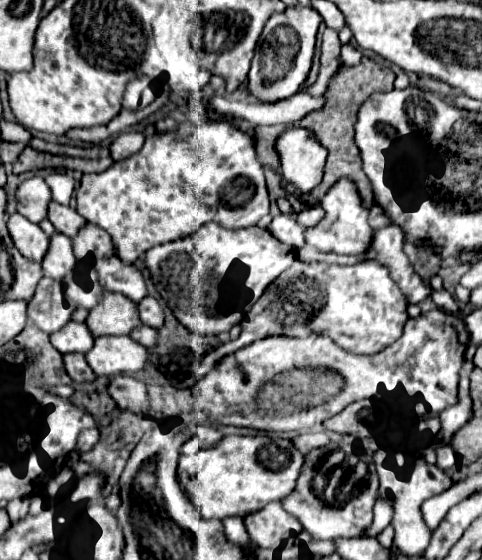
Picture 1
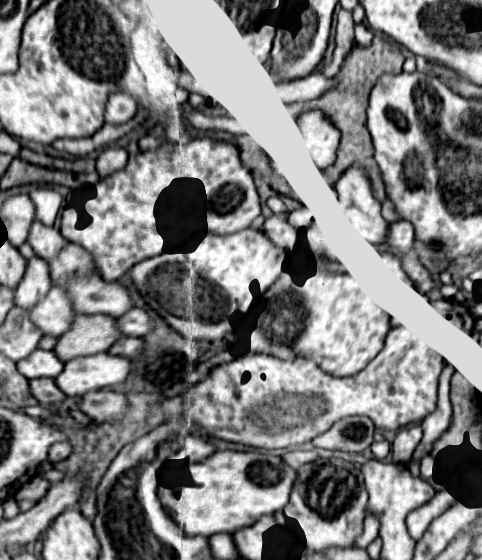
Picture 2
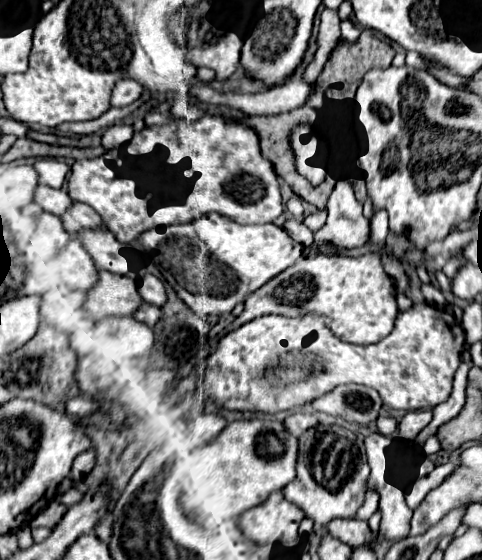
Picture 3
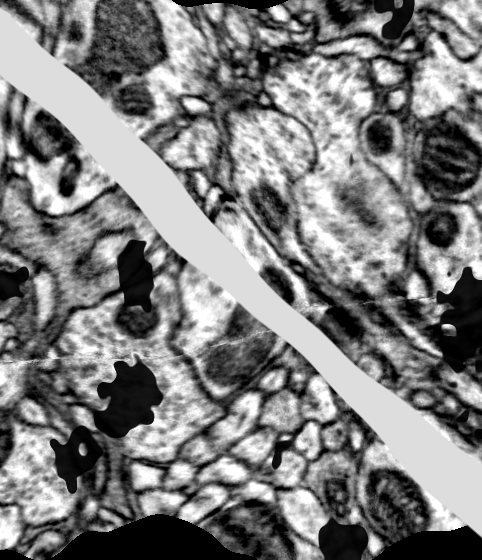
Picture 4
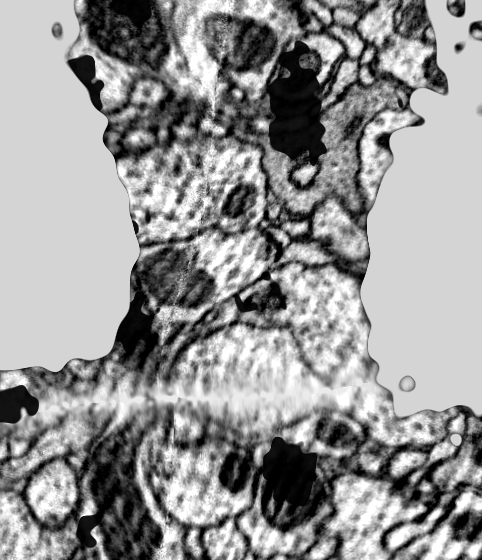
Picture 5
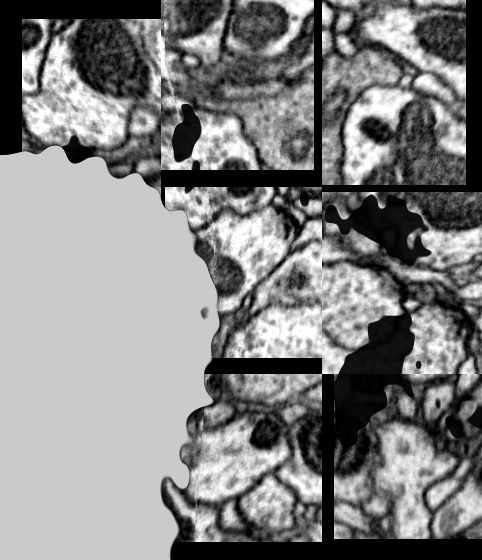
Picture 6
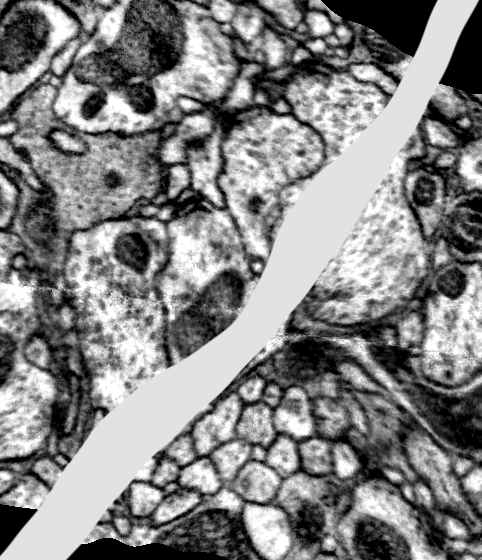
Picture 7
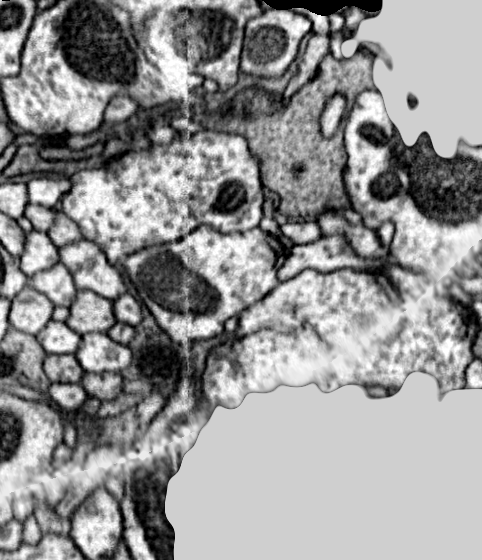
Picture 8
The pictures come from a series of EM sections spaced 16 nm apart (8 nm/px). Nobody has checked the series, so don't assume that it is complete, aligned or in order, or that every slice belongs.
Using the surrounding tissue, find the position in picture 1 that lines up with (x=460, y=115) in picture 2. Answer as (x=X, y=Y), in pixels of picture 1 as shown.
(x=452, y=124)

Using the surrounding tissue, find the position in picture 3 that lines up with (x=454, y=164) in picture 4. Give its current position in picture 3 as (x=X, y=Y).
(x=327, y=462)

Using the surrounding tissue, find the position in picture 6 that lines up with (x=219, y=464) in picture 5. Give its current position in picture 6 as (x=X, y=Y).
(x=250, y=431)

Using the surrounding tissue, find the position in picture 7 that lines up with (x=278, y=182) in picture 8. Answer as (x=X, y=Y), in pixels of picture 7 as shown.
(x=122, y=200)

